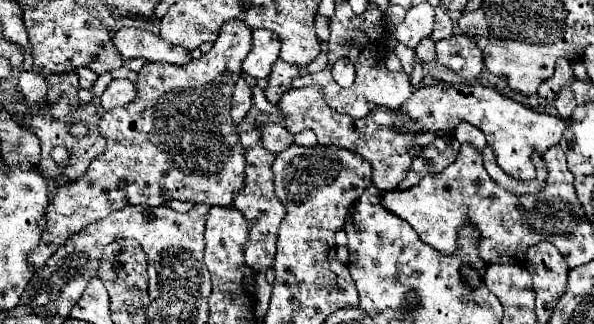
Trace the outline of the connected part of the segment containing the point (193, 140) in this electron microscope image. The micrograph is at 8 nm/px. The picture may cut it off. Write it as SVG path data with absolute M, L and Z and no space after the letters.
M228 21L220 31L220 37L212 45L210 53L186 63L184 67L172 63L146 63L140 69L136 81L138 97L124 107L104 111L100 117L100 133L108 147L90 163L84 177L74 183L60 185L52 203L46 209L46 231L40 245L32 251L30 263L38 269L70 235L78 233L88 223L108 217L112 211L128 205L162 205L168 199L194 201L208 205L232 205L236 191L244 187L244 147L240 147L240 135L230 121L230 99L236 79L242 75L242 61L252 47L252 31L242 21Z

